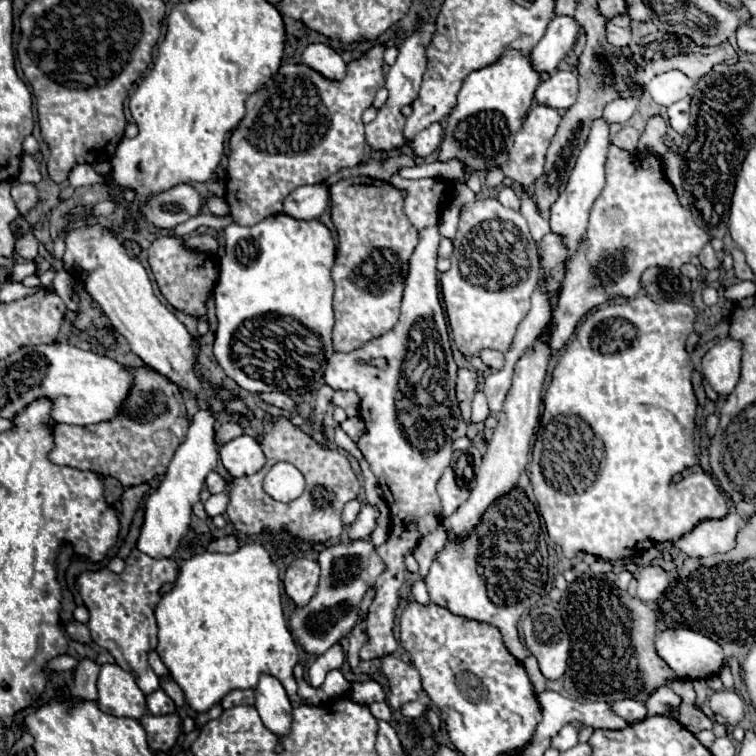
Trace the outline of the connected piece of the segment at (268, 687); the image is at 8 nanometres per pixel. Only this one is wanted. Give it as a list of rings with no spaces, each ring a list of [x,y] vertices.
[[[263,674],[259,678],[259,684],[255,688],[255,708],[261,716],[261,722],[267,730],[271,730],[275,736],[289,736],[291,734],[291,702],[285,694],[285,688],[281,682],[269,674]]]

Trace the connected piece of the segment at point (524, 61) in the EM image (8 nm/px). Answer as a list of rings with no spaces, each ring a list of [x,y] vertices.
[[[509,50],[493,66],[471,72],[457,94],[455,108],[447,116],[437,160],[449,162],[457,158],[463,162],[467,176],[501,168],[509,158],[515,134],[523,126],[539,82],[541,74],[535,74],[529,56],[523,56],[517,50]]]

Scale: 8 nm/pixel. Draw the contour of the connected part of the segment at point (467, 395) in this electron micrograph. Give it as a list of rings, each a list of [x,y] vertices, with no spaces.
[[[459,368],[457,372],[457,402],[463,414],[463,420],[471,420],[471,400],[477,392],[477,372],[471,368]]]

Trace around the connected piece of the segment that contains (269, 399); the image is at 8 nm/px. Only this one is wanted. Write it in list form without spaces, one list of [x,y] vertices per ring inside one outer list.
[[[275,392],[275,394],[259,394],[267,404],[273,404],[285,412],[295,412],[295,402],[291,396],[283,394],[283,392]]]

